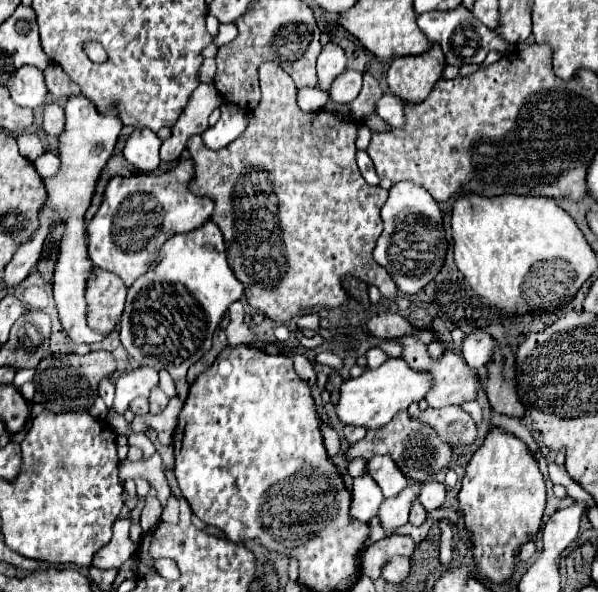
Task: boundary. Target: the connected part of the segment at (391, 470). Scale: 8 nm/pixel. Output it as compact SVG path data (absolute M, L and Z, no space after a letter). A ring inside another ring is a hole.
M373 457L367 461L365 475L371 475L375 483L381 487L383 497L395 497L409 485L409 479L397 471L397 465L389 457Z

